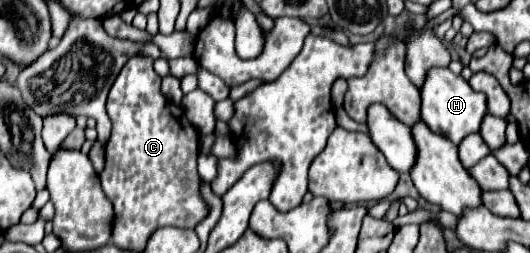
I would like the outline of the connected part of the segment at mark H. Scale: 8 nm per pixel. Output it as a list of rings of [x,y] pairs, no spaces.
[[[432,68],[428,72],[422,86],[422,122],[434,134],[440,128],[440,132],[458,146],[466,136],[470,136],[470,132],[478,132],[482,126],[482,116],[486,114],[486,96],[474,92],[462,76],[454,76],[448,68]]]

